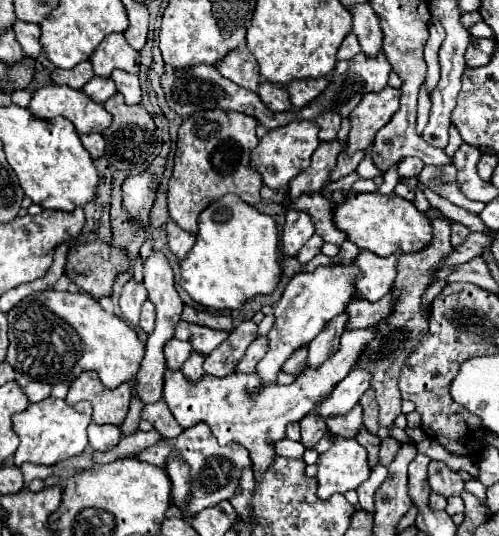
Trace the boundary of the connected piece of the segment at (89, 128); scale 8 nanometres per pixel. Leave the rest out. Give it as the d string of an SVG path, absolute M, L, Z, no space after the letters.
M52 84L38 88L32 94L28 110L44 120L64 116L74 124L78 134L100 134L112 122L112 114L108 114L102 104L96 104L82 90L70 86Z

